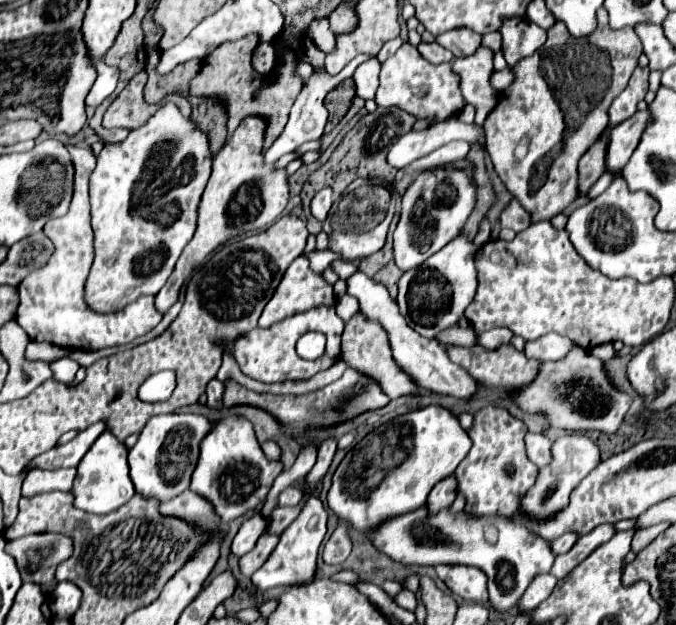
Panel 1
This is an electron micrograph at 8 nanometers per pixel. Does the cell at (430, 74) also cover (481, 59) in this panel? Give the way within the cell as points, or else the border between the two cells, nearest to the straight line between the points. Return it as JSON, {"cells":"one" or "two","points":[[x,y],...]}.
{"cells":"two","points":[[452,62],[453,71],[460,75],[460,88],[463,97],[465,98],[465,101],[468,104]]}

